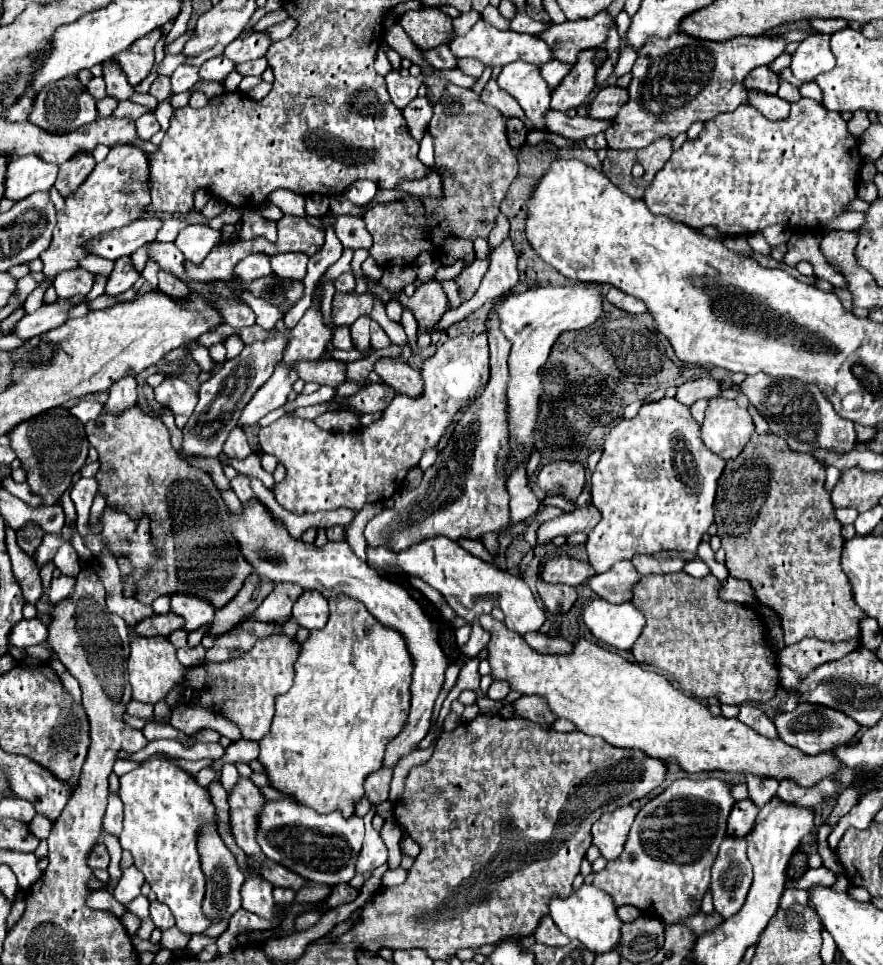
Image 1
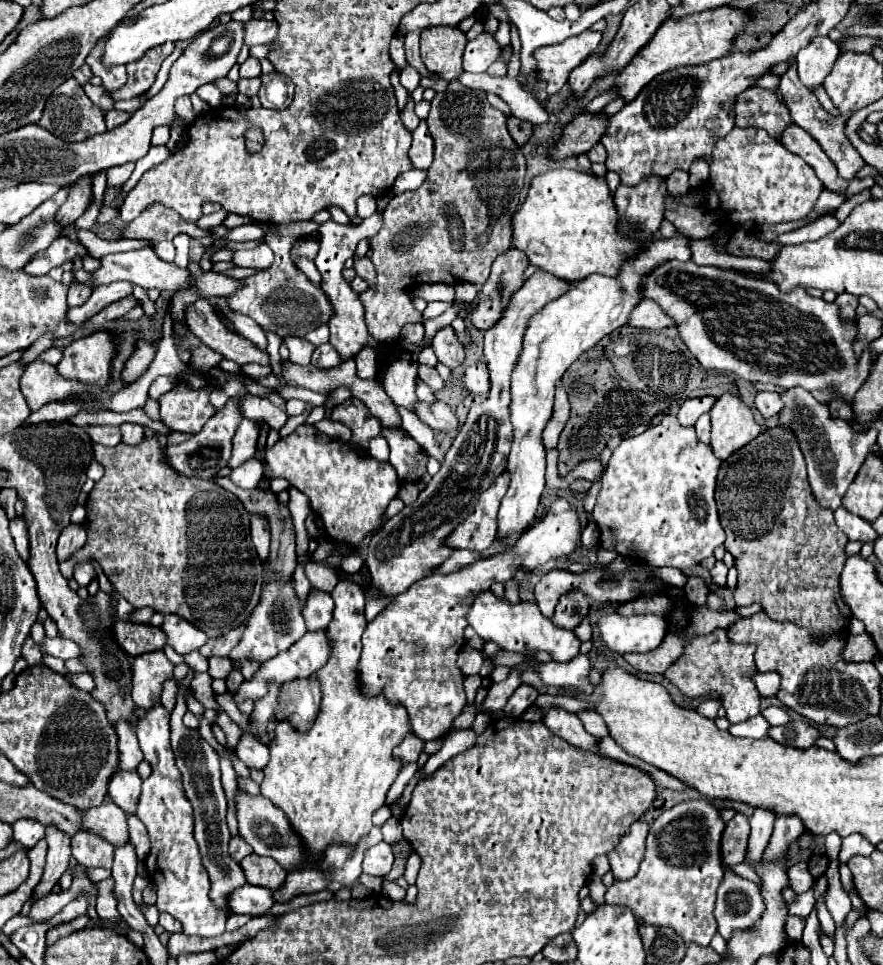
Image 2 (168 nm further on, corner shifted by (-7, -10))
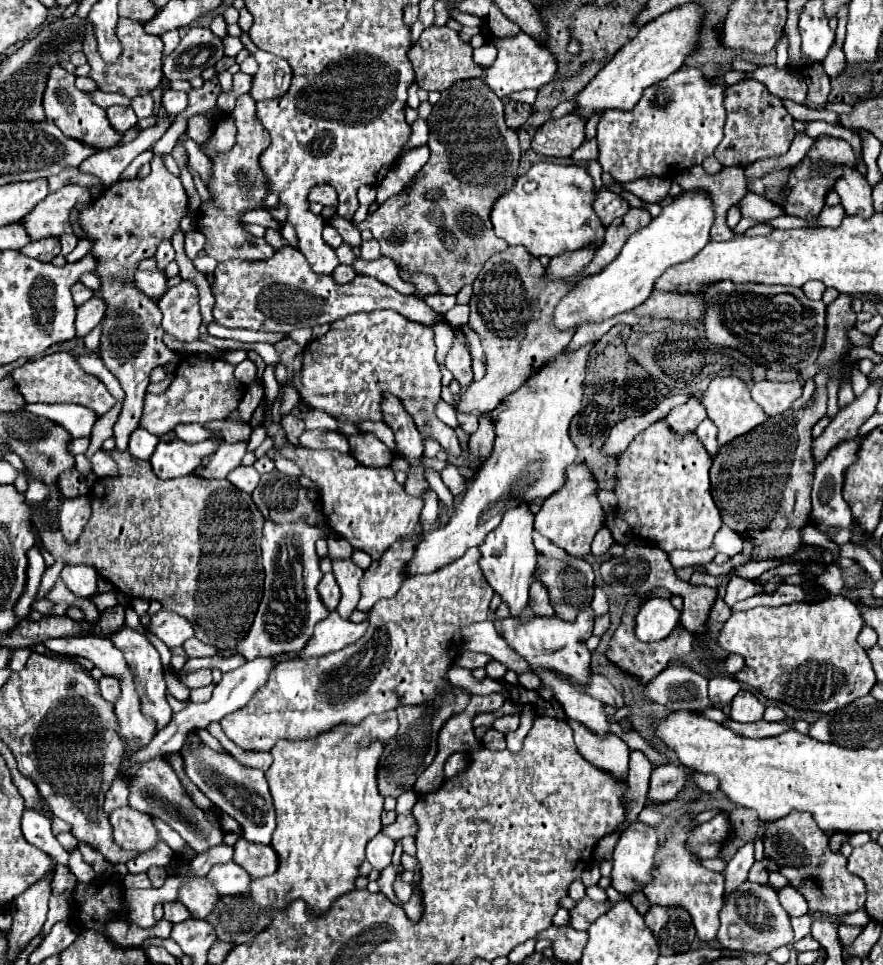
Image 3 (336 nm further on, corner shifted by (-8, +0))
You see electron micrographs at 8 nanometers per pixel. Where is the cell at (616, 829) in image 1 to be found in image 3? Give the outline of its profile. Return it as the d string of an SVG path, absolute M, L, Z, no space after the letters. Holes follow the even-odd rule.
M634 821L622 833L614 849L612 887L624 895L640 891L650 881L652 857L658 847L656 829L648 823Z

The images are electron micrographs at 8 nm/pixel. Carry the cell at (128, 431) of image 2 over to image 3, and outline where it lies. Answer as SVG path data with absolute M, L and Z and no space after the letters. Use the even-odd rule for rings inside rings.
M138 425L130 437L130 443L128 443L128 451L132 453L134 459L150 459L150 455L154 453L158 445L158 437L148 433L142 425Z

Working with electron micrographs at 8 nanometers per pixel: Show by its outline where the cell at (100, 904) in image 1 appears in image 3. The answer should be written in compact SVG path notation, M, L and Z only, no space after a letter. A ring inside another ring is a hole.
M26 809L24 815L22 815L22 833L24 833L24 839L30 845L36 845L38 849L42 849L50 857L54 857L58 863L68 865L70 853L66 853L62 849L62 845L58 843L58 839L52 835L48 817L40 815L38 811L28 811Z

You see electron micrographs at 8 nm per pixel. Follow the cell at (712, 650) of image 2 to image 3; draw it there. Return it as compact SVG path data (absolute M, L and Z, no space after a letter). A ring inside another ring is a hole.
M740 691L734 699L732 699L732 713L730 717L734 721L740 723L750 723L750 721L758 721L764 715L764 705L758 701L756 695L752 695L750 691Z

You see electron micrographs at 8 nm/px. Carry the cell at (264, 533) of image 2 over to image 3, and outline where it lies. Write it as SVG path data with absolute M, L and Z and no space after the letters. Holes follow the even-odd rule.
M264 521L262 529L262 565L264 565L264 597L260 601L258 613L254 617L252 629L248 635L238 641L236 651L252 661L258 655L278 655L282 651L300 651L308 637L312 637L314 625L328 615L328 609L322 605L316 585L322 577L318 567L318 555L314 543L324 537L322 527L310 527L306 523L276 525Z

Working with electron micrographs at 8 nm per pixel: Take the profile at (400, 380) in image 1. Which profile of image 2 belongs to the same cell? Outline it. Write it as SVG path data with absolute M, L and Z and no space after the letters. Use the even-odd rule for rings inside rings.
M417 401L417 415L433 431L447 431L449 433L449 431L455 431L459 427L455 411L441 401L435 401L433 405Z

